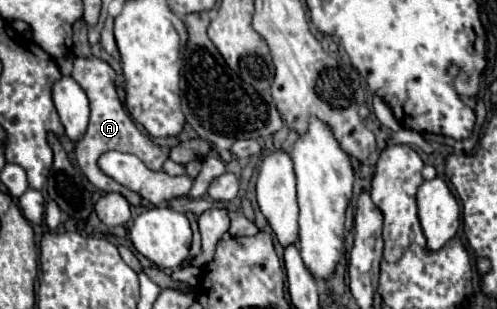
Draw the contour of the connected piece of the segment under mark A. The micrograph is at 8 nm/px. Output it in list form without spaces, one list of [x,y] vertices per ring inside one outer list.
[[[77,57],[73,61],[73,75],[71,75],[79,85],[81,89],[87,93],[89,97],[89,105],[91,105],[91,117],[89,117],[89,127],[87,127],[87,133],[83,135],[83,139],[79,139],[75,143],[75,155],[77,155],[77,163],[81,167],[81,171],[87,175],[87,179],[99,187],[101,191],[105,193],[121,193],[129,205],[133,207],[141,207],[141,197],[129,189],[125,189],[123,185],[119,185],[117,181],[105,177],[105,173],[101,173],[101,169],[97,169],[97,157],[101,153],[105,153],[105,149],[115,149],[115,151],[123,151],[123,153],[133,153],[137,155],[149,169],[153,171],[159,171],[163,161],[167,159],[169,155],[169,149],[165,147],[159,147],[155,145],[147,135],[143,135],[137,125],[133,123],[133,119],[129,117],[129,113],[123,109],[121,101],[119,101],[119,95],[115,91],[115,71],[101,59],[97,57],[89,57],[89,59],[83,59],[83,57]]]

